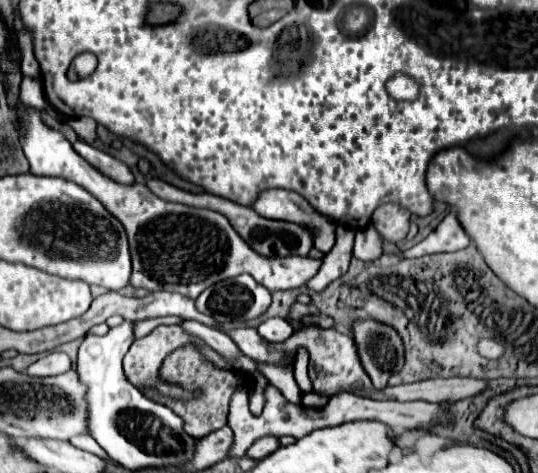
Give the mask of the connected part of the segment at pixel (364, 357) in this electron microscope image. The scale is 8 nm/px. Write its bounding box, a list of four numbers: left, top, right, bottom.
[351,320,405,390]

